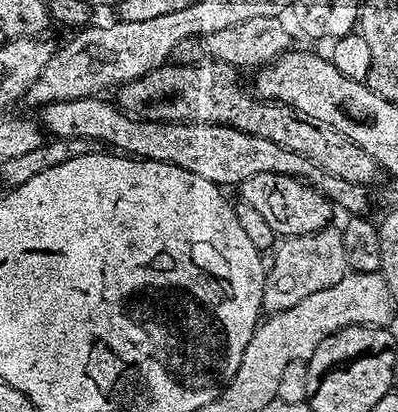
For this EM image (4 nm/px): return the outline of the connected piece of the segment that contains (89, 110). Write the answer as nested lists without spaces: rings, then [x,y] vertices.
[[[100,95],[75,98],[63,102],[51,102],[39,112],[39,123],[50,137],[59,140],[83,138],[101,146],[108,146],[121,154],[128,154],[142,160],[154,160],[207,178],[207,182],[218,186],[233,184],[239,186],[255,174],[287,174],[312,184],[327,197],[329,203],[341,208],[345,214],[365,214],[369,208],[370,189],[364,184],[343,182],[335,174],[327,174],[312,164],[303,154],[287,150],[267,138],[247,134],[226,124],[194,124],[192,122],[170,122],[168,120],[137,120],[117,107],[112,99],[101,100]]]

